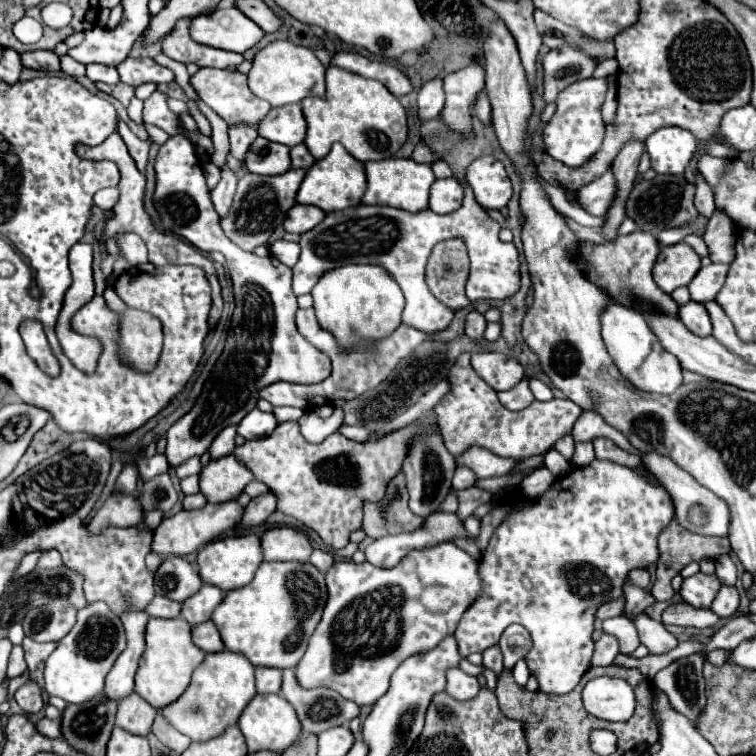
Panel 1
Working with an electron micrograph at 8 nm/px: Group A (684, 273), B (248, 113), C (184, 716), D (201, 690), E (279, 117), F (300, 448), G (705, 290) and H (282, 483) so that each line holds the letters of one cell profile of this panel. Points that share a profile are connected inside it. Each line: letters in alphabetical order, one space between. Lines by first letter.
A
B
C D
E
F H
G

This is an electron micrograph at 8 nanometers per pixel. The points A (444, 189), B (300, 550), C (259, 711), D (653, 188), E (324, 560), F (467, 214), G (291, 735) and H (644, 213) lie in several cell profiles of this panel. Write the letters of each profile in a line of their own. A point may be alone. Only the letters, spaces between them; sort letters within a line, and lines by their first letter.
A
B
C G
D H
E
F

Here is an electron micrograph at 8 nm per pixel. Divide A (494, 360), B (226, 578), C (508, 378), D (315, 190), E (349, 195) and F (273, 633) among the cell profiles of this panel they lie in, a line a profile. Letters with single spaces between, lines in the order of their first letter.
A C
B
D E
F

